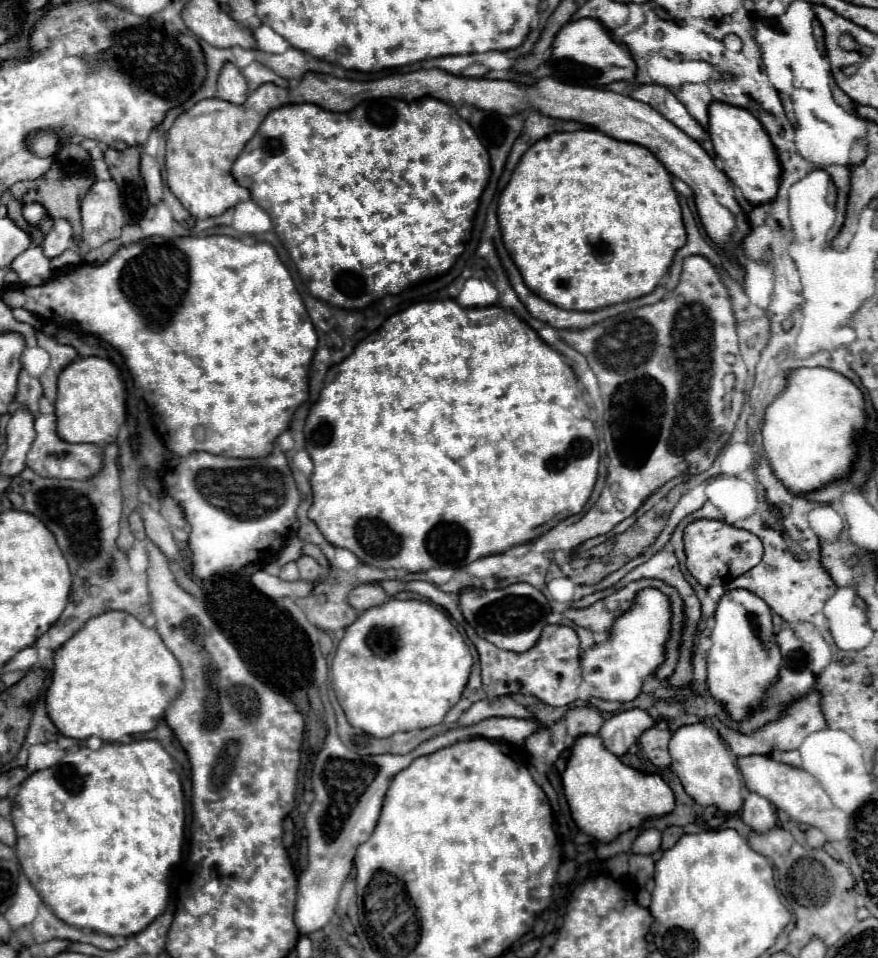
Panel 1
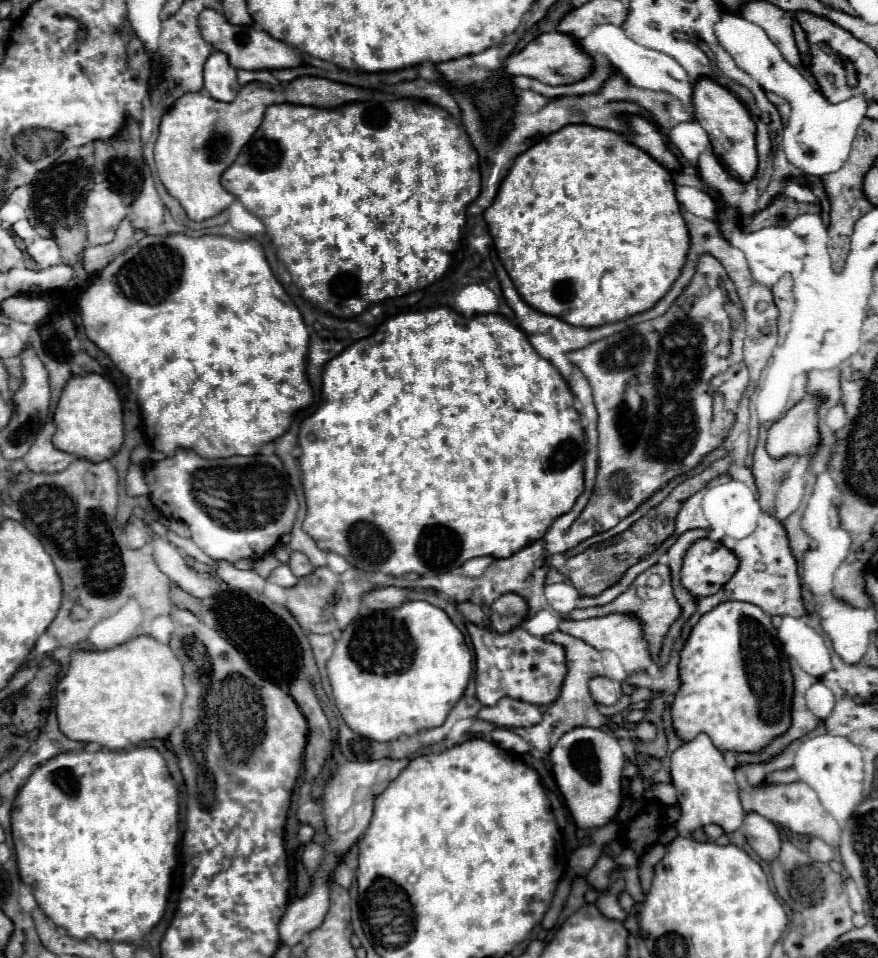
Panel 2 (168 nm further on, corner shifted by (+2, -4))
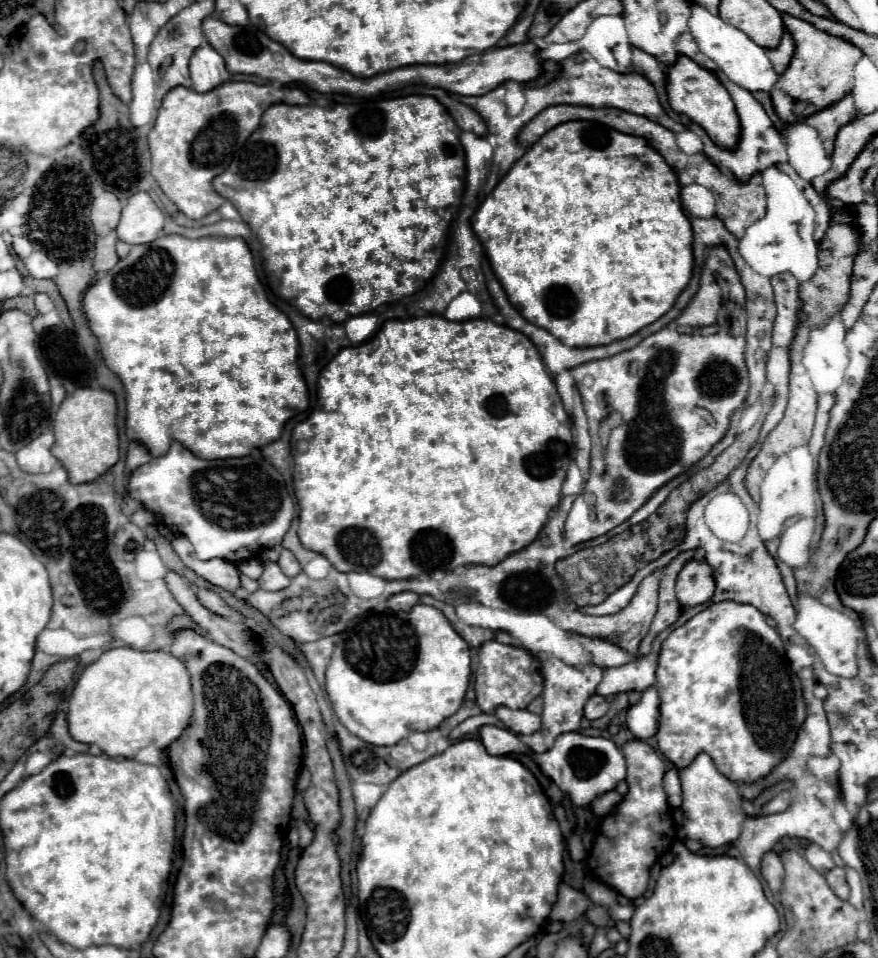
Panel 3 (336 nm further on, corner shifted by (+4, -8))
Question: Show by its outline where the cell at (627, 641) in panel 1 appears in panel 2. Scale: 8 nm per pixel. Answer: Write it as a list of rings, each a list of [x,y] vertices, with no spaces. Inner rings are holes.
[[[594,677],[590,681],[590,693],[592,693],[592,699],[600,705],[614,705],[622,695],[622,687],[618,681],[612,681],[606,677]]]

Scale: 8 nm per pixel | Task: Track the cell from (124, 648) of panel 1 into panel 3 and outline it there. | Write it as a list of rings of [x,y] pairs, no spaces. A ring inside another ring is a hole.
[[[132,647],[108,649],[102,657],[88,667],[84,667],[78,677],[70,697],[68,697],[68,731],[72,739],[80,743],[96,743],[108,757],[128,757],[132,759],[136,751],[154,745],[158,749],[166,749],[172,741],[176,741],[182,729],[188,725],[192,715],[192,689],[190,677],[182,661],[178,661],[172,653],[166,651],[136,651]]]

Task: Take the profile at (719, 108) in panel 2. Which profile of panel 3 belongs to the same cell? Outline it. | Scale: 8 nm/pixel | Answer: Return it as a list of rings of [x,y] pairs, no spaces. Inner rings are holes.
[[[680,57],[678,65],[672,65],[668,73],[668,99],[676,113],[688,115],[694,123],[698,123],[708,133],[708,137],[716,145],[726,145],[728,151],[734,151],[740,139],[738,113],[734,109],[734,101],[730,99],[726,87],[714,77],[714,73],[702,69],[688,57]]]

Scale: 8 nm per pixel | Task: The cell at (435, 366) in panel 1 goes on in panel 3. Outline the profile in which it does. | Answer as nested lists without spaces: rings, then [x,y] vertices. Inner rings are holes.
[[[424,315],[424,317],[414,317],[414,319],[390,319],[386,321],[368,341],[360,343],[360,345],[352,345],[342,349],[342,353],[338,353],[330,365],[326,365],[320,373],[318,379],[318,403],[316,409],[312,411],[312,415],[298,423],[292,431],[292,455],[294,455],[294,493],[298,505],[300,507],[299,514],[299,534],[302,545],[306,545],[306,549],[316,551],[320,555],[324,555],[338,571],[364,571],[364,573],[372,573],[378,575],[382,579],[410,579],[410,577],[418,577],[424,573],[434,573],[434,571],[454,571],[460,565],[498,565],[500,561],[504,561],[508,555],[528,547],[540,533],[540,529],[544,527],[544,523],[548,521],[550,513],[558,507],[560,499],[562,499],[562,483],[566,479],[566,471],[568,465],[574,457],[574,441],[572,441],[572,421],[562,405],[562,399],[556,391],[556,383],[552,379],[552,375],[548,373],[542,357],[538,355],[538,351],[534,349],[534,345],[530,345],[528,337],[522,337],[522,333],[504,327],[504,325],[496,325],[490,319],[470,319],[470,321],[448,321],[442,315]]]

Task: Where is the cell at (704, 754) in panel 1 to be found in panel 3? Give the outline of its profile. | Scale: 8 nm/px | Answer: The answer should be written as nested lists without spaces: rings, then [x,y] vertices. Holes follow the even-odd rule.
[[[698,753],[696,759],[684,767],[678,769],[680,785],[682,785],[682,813],[684,819],[678,827],[680,839],[698,839],[702,845],[708,847],[720,847],[734,843],[742,833],[744,823],[744,811],[742,811],[742,797],[738,793],[738,785],[724,777],[708,753]]]

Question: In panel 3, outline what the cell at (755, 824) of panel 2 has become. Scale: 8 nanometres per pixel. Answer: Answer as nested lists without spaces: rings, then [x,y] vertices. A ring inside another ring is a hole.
[[[768,851],[762,857],[762,877],[766,879],[766,883],[774,893],[778,893],[778,889],[782,887],[782,873],[784,873],[784,867],[780,857],[774,851]]]

